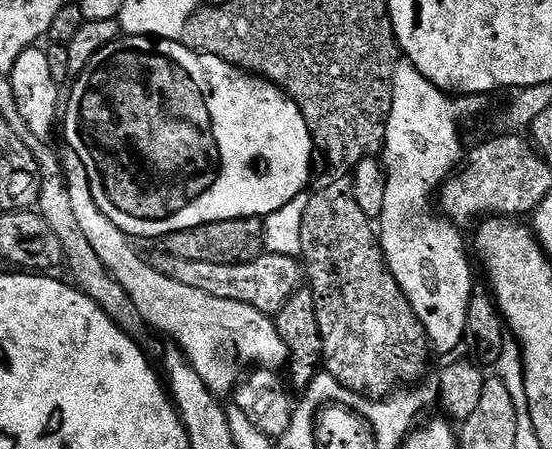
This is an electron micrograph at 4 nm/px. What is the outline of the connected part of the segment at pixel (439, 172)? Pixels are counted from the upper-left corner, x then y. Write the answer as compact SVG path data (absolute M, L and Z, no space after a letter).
M400 59L395 64L391 110L381 154L383 170L387 172L385 211L381 218L381 244L389 271L393 271L393 279L397 279L401 291L405 291L434 352L436 349L439 353L451 353L455 348L460 348L463 340L463 320L469 307L473 284L471 285L471 261L467 258L468 242L467 245L463 242L463 237L459 234L462 233L460 226L436 212L432 197L439 186L456 172L464 156L465 148L463 149L462 143L459 142L459 120L466 113L475 113L478 109L485 108L487 101L488 98L483 95L459 95L452 99L432 81L425 79L425 75L421 75L421 71L417 71L411 61Z

